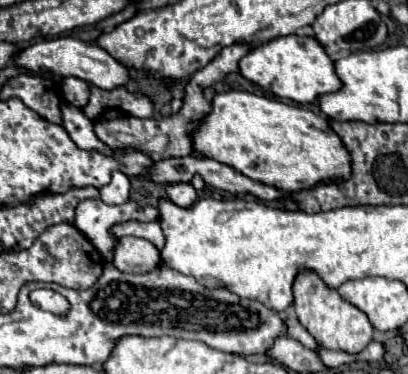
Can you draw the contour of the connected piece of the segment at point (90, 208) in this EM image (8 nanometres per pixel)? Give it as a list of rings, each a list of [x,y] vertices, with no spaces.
[[[82,200],[76,208],[74,226],[94,244],[106,262],[112,260],[112,250],[116,240],[110,236],[110,228],[118,222],[158,220],[158,210],[152,206],[140,208],[136,202],[128,200],[120,206],[108,206],[102,200]]]

